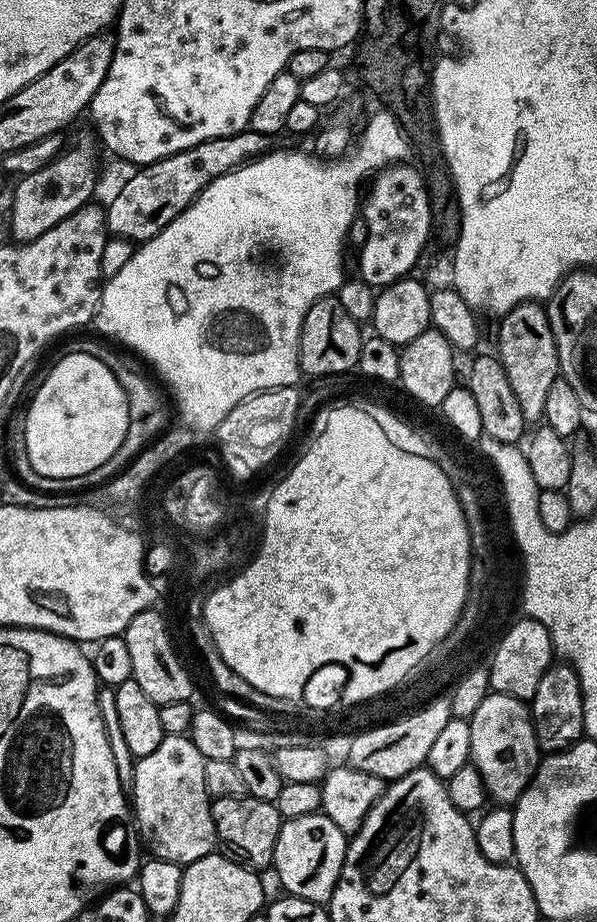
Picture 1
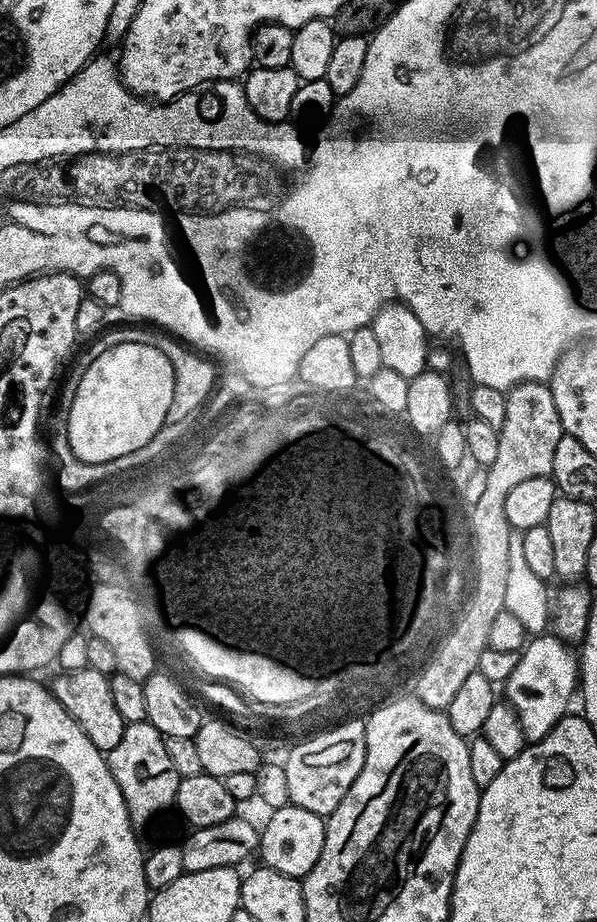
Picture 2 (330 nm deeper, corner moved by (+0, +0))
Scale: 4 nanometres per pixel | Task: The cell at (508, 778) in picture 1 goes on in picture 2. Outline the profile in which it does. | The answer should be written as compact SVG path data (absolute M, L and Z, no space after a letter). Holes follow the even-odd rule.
M545 634L529 639L520 653L514 674L502 685L503 699L518 714L522 722L525 741L535 742L542 739L569 711L568 703L578 692L578 656L571 647L558 637Z

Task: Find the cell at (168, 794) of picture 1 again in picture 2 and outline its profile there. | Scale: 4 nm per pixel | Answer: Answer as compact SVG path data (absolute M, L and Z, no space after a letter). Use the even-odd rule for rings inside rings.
M147 720L125 724L122 739L114 750L107 752L106 759L114 782L118 782L118 790L122 790L133 828L148 828L159 816L173 811L180 775L174 770L174 762L170 762L170 754L166 754L164 736L154 725Z

